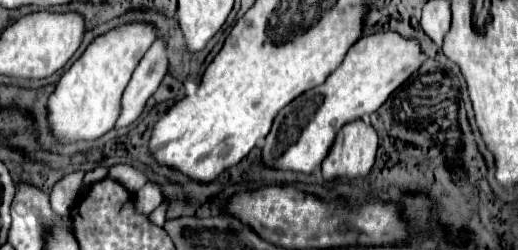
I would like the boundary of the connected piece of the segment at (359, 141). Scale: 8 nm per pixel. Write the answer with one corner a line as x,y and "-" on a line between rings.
353,121
345,125
327,159
321,165
323,179
333,181
339,177
361,179
369,175
377,153
377,133
371,123

